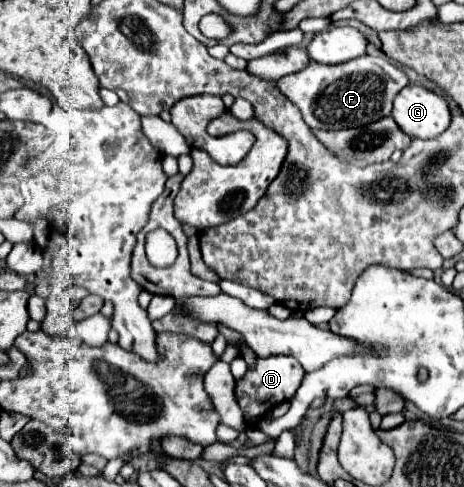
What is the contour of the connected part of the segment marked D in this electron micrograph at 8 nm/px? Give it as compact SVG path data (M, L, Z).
M293 356L256 358L256 364L246 370L244 378L234 380L234 398L242 408L246 424L258 424L274 406L288 402L300 386L305 370Z

